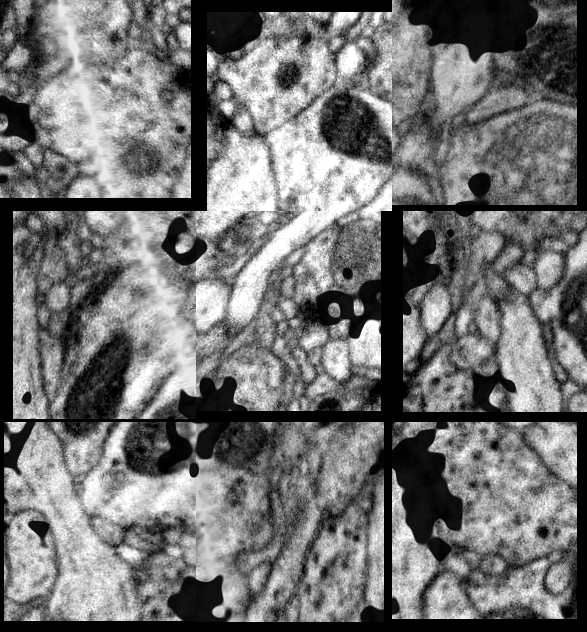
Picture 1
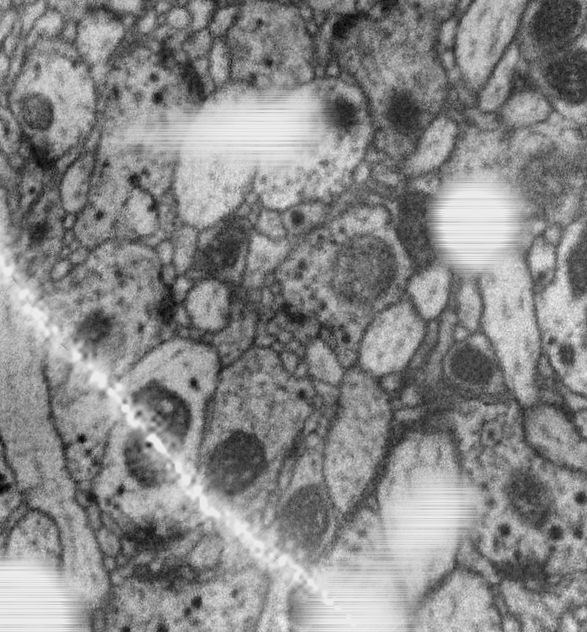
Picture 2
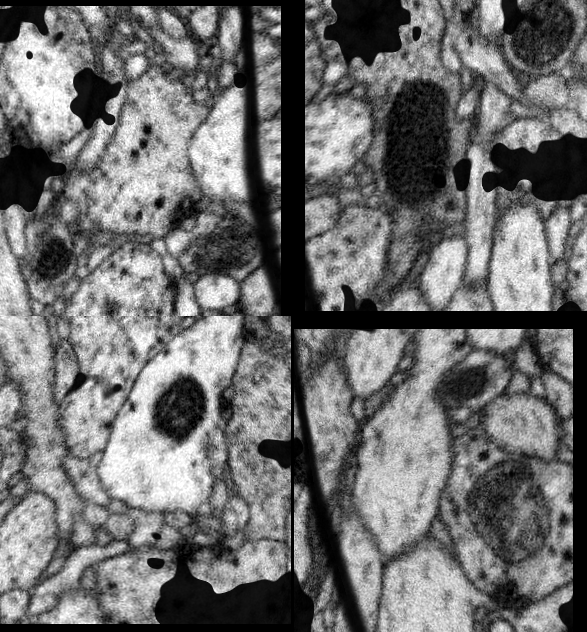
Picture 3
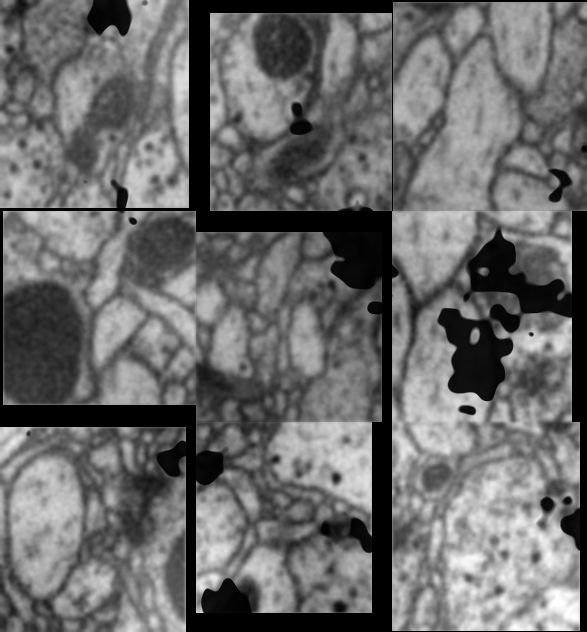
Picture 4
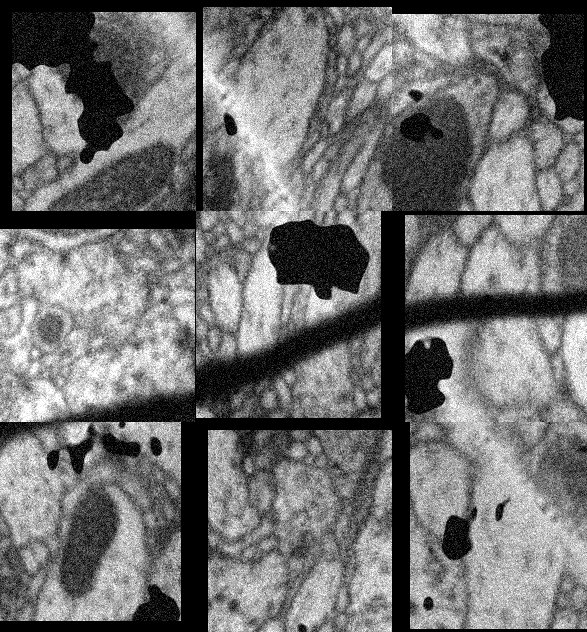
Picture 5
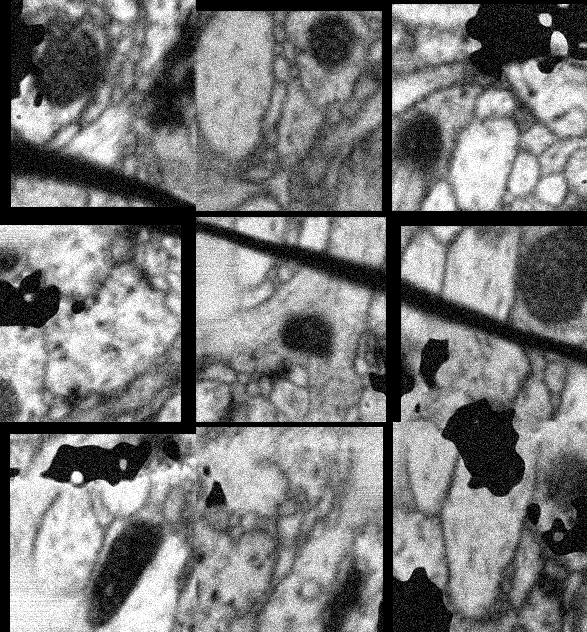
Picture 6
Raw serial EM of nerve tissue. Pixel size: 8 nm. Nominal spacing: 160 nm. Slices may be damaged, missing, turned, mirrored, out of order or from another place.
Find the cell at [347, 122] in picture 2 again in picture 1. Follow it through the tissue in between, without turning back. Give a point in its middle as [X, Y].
[329, 160]

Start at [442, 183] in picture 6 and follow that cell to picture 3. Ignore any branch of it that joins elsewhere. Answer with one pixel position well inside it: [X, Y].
[444, 271]

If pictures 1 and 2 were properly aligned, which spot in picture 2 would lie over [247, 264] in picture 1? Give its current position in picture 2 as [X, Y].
[243, 275]

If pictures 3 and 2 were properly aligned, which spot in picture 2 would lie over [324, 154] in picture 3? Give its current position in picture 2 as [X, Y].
[320, 148]

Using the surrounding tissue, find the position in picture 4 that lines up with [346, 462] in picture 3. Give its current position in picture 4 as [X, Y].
[181, 21]

